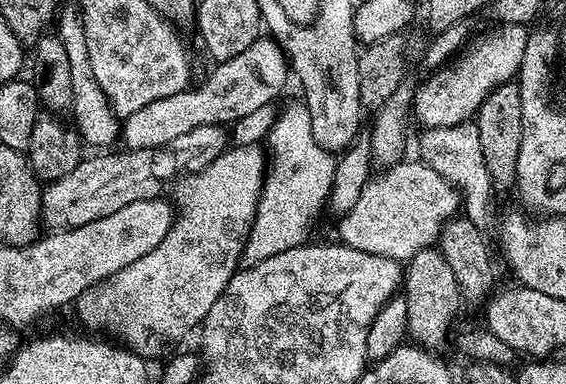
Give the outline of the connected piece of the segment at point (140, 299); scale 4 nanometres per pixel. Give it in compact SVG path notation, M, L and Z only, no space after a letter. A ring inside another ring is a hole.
M256 144L233 145L201 171L183 175L184 179L176 186L174 201L178 213L162 242L140 260L134 260L134 264L86 288L76 299L74 309L85 331L101 330L104 333L101 335L123 344L143 359L151 360L163 350L170 349L175 342L182 341L192 329L195 331L203 323L214 300L218 300L244 257L244 245L254 224L266 177L266 154L264 158L260 149Z

